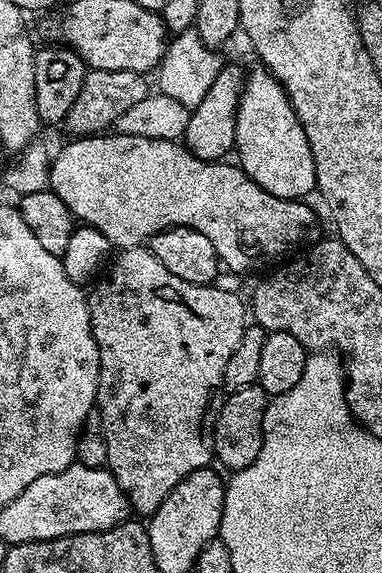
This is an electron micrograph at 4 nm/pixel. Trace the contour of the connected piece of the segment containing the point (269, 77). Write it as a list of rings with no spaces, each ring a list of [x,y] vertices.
[[[257,71],[245,77],[245,88],[238,102],[233,145],[238,152],[237,163],[268,194],[285,200],[302,200],[316,188],[316,170],[308,138],[282,83],[271,72]]]

